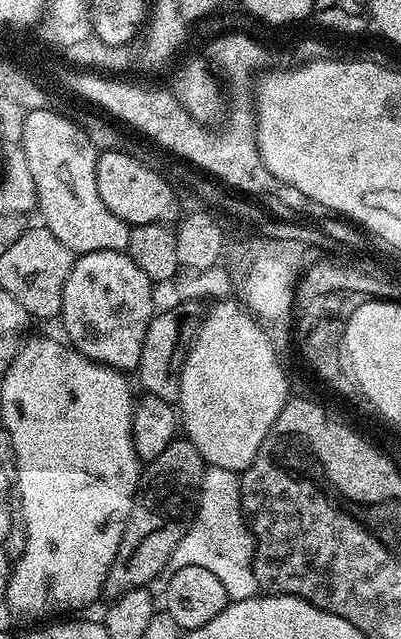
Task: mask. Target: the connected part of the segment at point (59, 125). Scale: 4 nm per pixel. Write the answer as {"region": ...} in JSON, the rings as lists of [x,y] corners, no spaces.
{"region":[[[33,110],[23,117],[23,143],[25,158],[29,162],[29,174],[33,174],[33,186],[37,201],[37,212],[43,215],[42,223],[51,231],[57,242],[65,242],[71,252],[126,252],[132,225],[126,224],[97,194],[97,166],[99,152],[95,144],[78,124],[54,110]]]}

